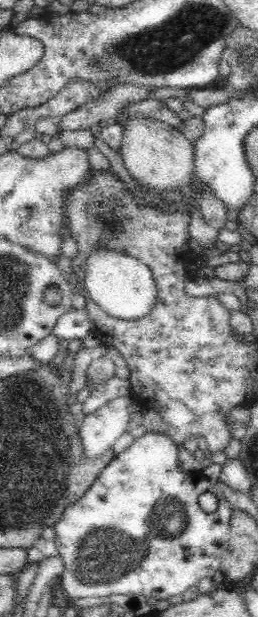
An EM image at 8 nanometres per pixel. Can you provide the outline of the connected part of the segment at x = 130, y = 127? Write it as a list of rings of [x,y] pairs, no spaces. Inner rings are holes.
[[[137,116],[137,118],[129,118],[129,120],[124,120],[122,123],[119,122],[119,124],[123,124],[123,138],[119,152],[122,156],[125,168],[140,186],[142,186],[143,188],[146,187],[149,190],[157,189],[157,191],[182,191],[183,189],[187,188],[189,184],[191,184],[193,178],[195,178],[194,143],[185,138],[185,136],[181,133],[180,129],[168,126],[167,124],[164,124],[161,120],[152,120],[151,118],[140,118],[139,116]]]

